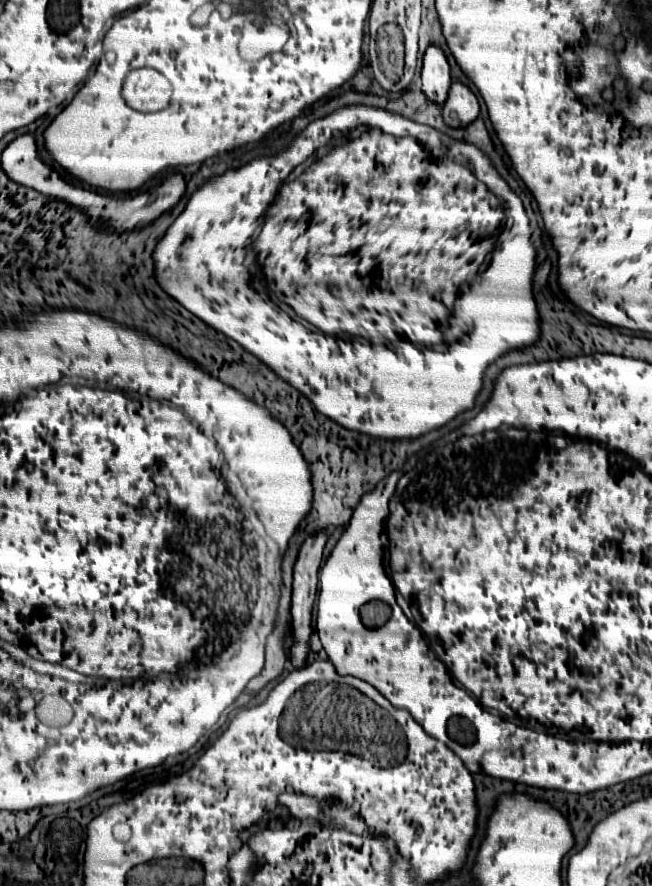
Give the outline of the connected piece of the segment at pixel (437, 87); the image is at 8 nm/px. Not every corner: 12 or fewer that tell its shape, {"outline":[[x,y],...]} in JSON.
{"outline":[[429,46],[423,56],[423,92],[443,104],[451,86],[445,52]]}

